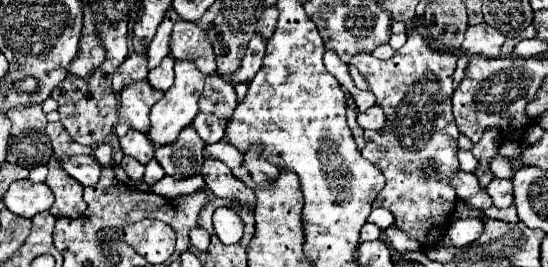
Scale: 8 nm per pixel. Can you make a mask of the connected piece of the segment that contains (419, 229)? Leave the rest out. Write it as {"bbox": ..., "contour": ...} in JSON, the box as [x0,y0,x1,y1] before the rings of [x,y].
{"bbox":[347,33,459,251],"contour":[[[409,33],[407,35],[407,43],[387,61],[381,61],[381,59],[375,59],[371,53],[357,53],[355,57],[351,57],[351,61],[347,63],[349,67],[357,67],[359,73],[365,77],[367,85],[369,85],[369,91],[377,97],[377,103],[379,107],[385,111],[385,127],[381,131],[371,131],[367,129],[365,131],[365,149],[361,151],[361,155],[371,161],[373,165],[377,165],[381,169],[381,173],[385,175],[385,187],[379,191],[379,195],[375,197],[375,201],[371,203],[373,209],[375,207],[385,207],[393,213],[395,217],[395,225],[407,233],[407,237],[415,237],[421,245],[421,251],[427,251],[431,245],[435,245],[435,241],[439,241],[449,225],[451,225],[451,215],[453,215],[453,209],[455,209],[455,203],[457,203],[457,197],[455,197],[455,189],[451,189],[451,173],[457,173],[459,171],[459,161],[457,161],[457,137],[459,137],[459,129],[455,125],[455,117],[451,113],[451,95],[453,95],[453,71],[455,71],[455,63],[457,63],[457,55],[451,55],[451,53],[439,53],[439,51],[433,51],[431,47],[425,45],[425,39],[419,35],[419,33]]]}

